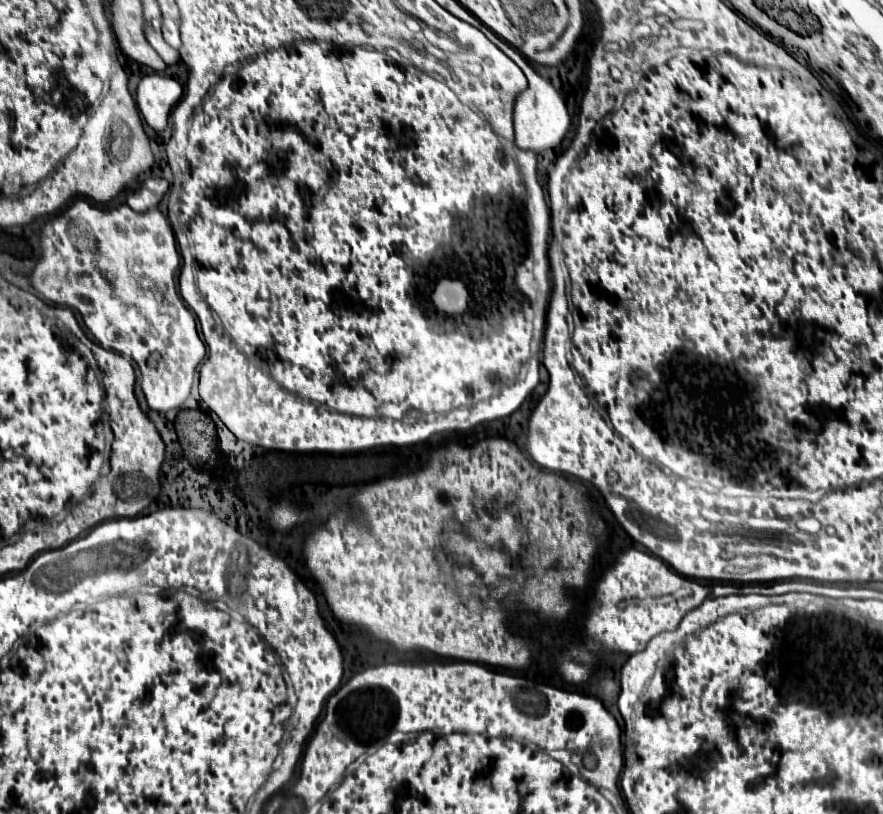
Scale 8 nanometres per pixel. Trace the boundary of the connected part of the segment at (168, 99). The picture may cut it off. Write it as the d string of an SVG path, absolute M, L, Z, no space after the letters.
M148 74L140 80L136 90L136 104L146 124L160 132L168 126L168 116L172 108L182 98L182 86L168 76Z

